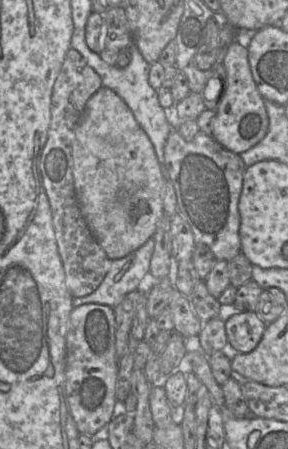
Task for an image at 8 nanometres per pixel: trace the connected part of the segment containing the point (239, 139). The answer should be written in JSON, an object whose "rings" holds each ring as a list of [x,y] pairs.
{"rings":[[[232,42],[228,47],[223,65],[226,70],[226,89],[223,91],[216,116],[212,137],[225,149],[241,154],[257,144],[267,133],[268,116],[264,107],[264,98],[259,93],[253,79],[248,50],[237,42]]]}

